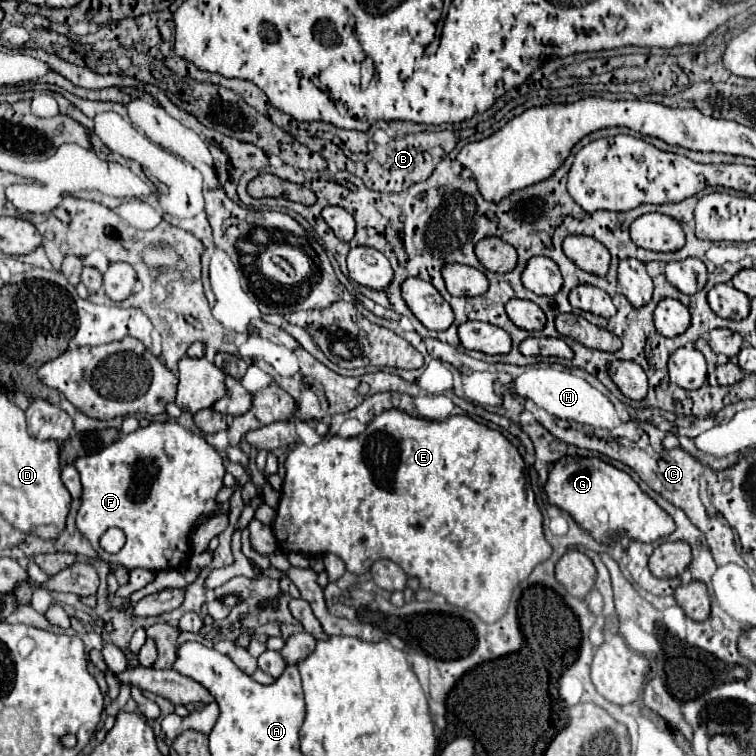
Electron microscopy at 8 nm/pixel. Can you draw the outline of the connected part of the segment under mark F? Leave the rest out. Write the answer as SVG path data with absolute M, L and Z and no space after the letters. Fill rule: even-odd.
M151 422L147 428L137 428L133 434L119 438L101 452L79 458L75 462L75 468L79 470L83 484L81 508L77 512L77 528L91 542L97 554L113 566L123 564L127 570L145 568L151 572L179 568L193 556L191 532L197 520L201 516L213 516L219 512L219 504L215 498L217 492L223 488L223 460L217 450L203 440L203 436L179 426L177 422ZM113 526L121 528L127 536L125 546L117 554L109 554L99 546L101 534Z

